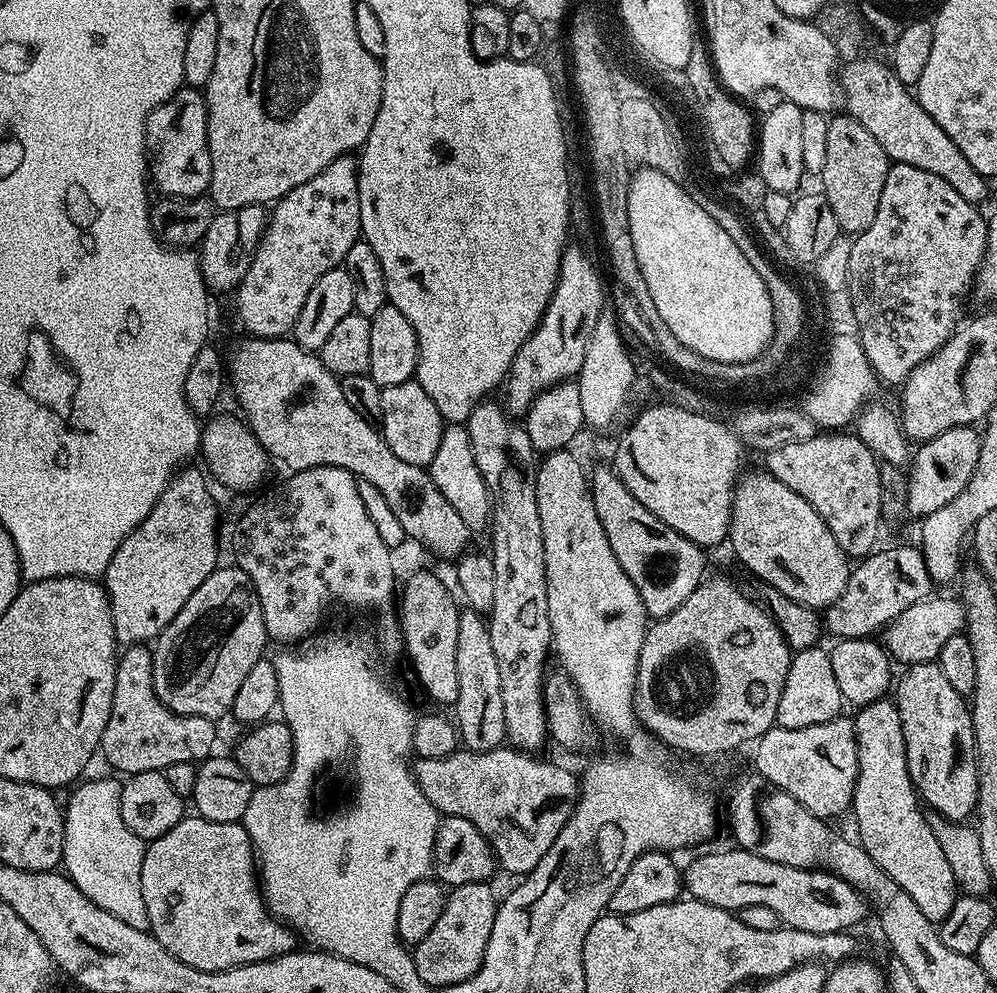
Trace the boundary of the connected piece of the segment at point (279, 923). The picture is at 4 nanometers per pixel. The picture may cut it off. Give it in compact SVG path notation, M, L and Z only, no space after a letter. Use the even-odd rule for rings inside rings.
M195 814L185 815L183 820L166 834L162 834L156 840L151 841L144 849L142 858L142 898L146 902L146 914L148 915L148 931L178 962L186 962L186 966L194 966L194 970L206 970L207 972L221 972L227 968L237 968L243 964L253 964L263 960L272 960L276 956L284 956L297 947L298 937L283 920L277 920L268 910L268 905L264 902L264 894L260 890L260 881L258 879L258 865L256 857L252 851L252 843L248 837L243 823L235 824L215 824L206 818Z

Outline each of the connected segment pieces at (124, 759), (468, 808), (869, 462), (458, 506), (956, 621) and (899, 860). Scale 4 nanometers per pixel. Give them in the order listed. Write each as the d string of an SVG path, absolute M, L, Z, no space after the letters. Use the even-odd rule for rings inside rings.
M143 644L127 645L119 653L114 678L114 702L110 706L110 718L106 721L106 730L102 730L99 751L104 752L108 764L123 774L134 772L163 772L166 766L174 762L203 762L213 755L216 744L216 728L207 716L183 716L172 712L160 701L152 681L152 648Z
M501 746L489 752L470 752L457 750L446 758L417 759L411 765L416 784L430 798L436 811L444 816L466 818L474 822L478 830L492 847L496 863L501 869L513 872L516 878L523 878L542 862L546 850L554 846L554 838L562 834L562 826L570 818L580 799L580 780L568 768L560 764L551 764L548 760L539 760L536 754L529 754L515 746Z
M836 430L831 434L817 434L808 441L794 442L769 451L766 458L766 471L778 478L778 482L790 486L790 490L802 494L802 498L806 498L810 506L818 510L826 526L830 526L830 534L834 534L838 546L842 546L845 556L863 558L872 555L877 547L876 539L880 536L880 522L882 523L884 515L884 491L878 478L880 465L876 456L855 434L849 434L844 430Z
M452 422L445 427L430 471L434 486L442 490L446 502L454 506L454 511L461 516L462 522L469 530L489 527L492 519L492 496L488 493L486 482L478 470L478 462L474 460L474 446L470 446L470 434L463 423Z
M931 594L924 600L918 601L909 609L888 623L882 632L882 643L888 650L889 657L901 665L930 664L940 659L942 646L950 642L950 638L961 635L964 627L964 605L959 599L948 596Z
M888 698L863 705L857 712L860 713L854 716L854 723L858 774L850 812L856 815L856 828L860 831L858 843L914 900L918 910L939 926L955 906L958 889L945 845L928 825L925 809L910 778L902 718L895 703Z

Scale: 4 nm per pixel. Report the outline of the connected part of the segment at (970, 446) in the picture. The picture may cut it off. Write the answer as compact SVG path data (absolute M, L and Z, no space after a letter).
M959 424L957 428L938 434L938 438L923 441L915 449L910 467L906 472L908 477L907 515L909 517L923 518L934 514L934 510L942 510L946 502L954 502L954 498L958 498L958 494L966 490L978 466L981 441L981 433L975 427Z

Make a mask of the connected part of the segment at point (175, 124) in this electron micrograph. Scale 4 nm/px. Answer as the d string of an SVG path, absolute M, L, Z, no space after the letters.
M191 86L179 88L173 96L166 102L162 102L155 110L148 115L148 121L144 123L144 151L148 161L148 170L150 180L153 185L157 184L161 188L164 196L181 196L182 198L190 198L191 196L205 195L210 189L210 178L212 177L212 167L210 166L210 150L208 149L208 111L204 105L204 94L201 89Z

